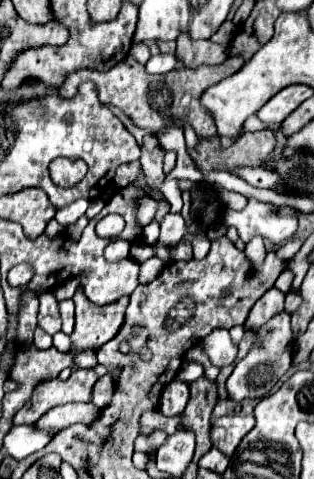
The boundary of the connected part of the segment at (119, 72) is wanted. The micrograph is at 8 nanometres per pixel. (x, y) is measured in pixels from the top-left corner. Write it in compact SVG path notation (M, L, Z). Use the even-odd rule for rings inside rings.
M128 56L126 60L116 64L108 72L98 72L98 70L76 70L76 72L72 72L68 76L68 80L60 86L60 96L72 98L78 92L78 86L82 82L94 82L96 90L98 90L98 98L104 104L118 106L138 128L144 128L150 134L158 134L168 124L176 122L182 128L192 126L196 136L206 140L206 138L216 136L216 126L214 126L212 116L200 106L200 96L208 86L212 86L212 84L220 82L222 78L240 70L242 64L244 64L242 58L228 56L224 60L224 64L218 64L218 66L210 66L210 64L204 64L200 68L184 68L182 66L182 68L174 68L168 74L152 76L144 70L144 66L140 62L136 62L132 56ZM170 96L172 96L172 100L170 100ZM182 96L186 98L186 102L190 100L190 104L182 106Z

